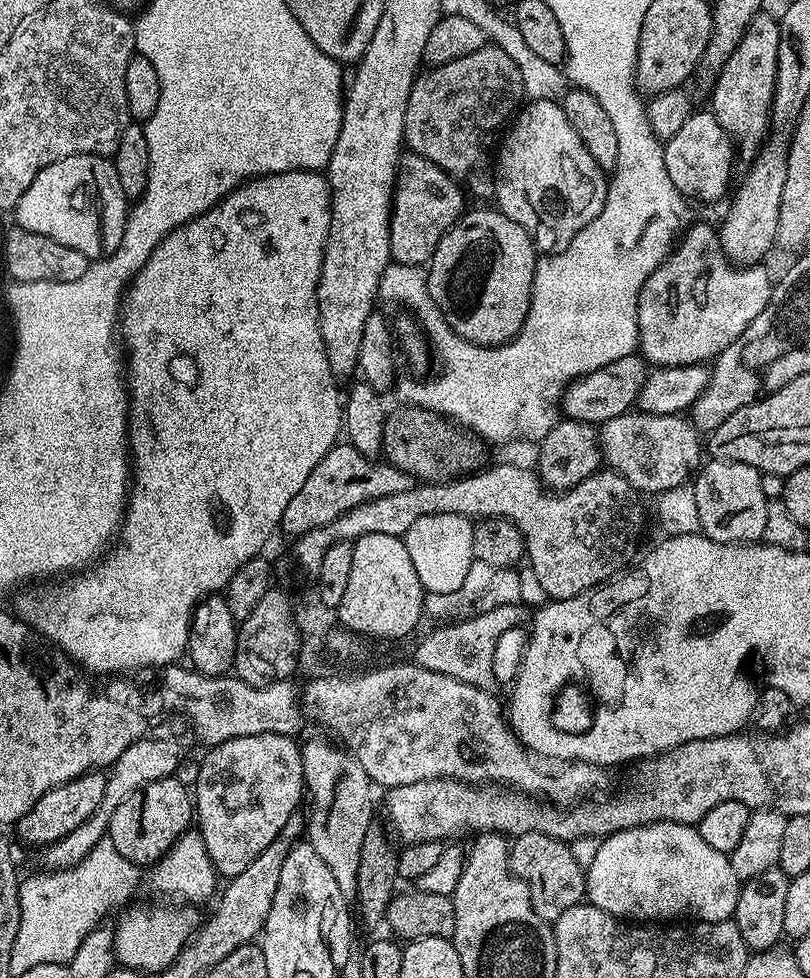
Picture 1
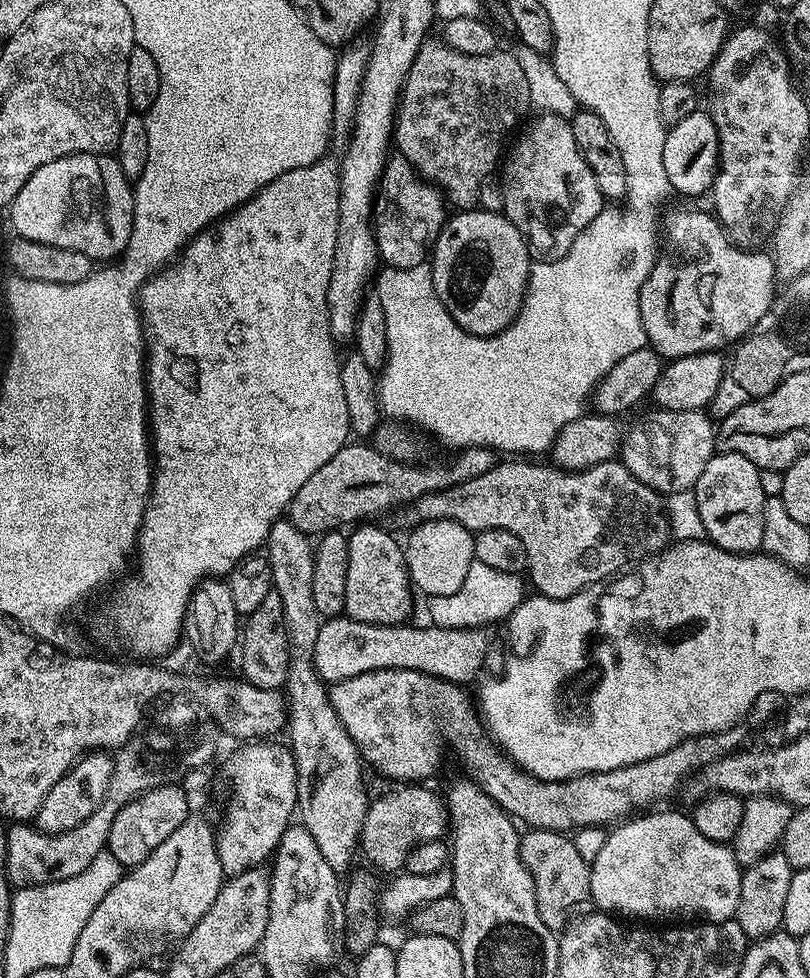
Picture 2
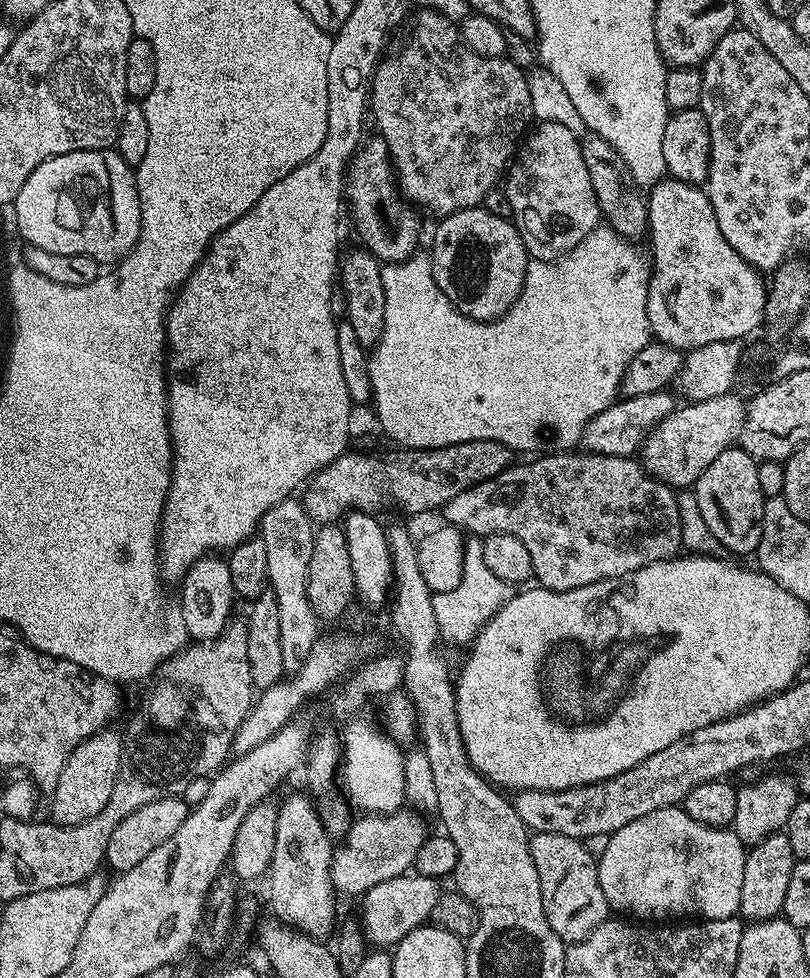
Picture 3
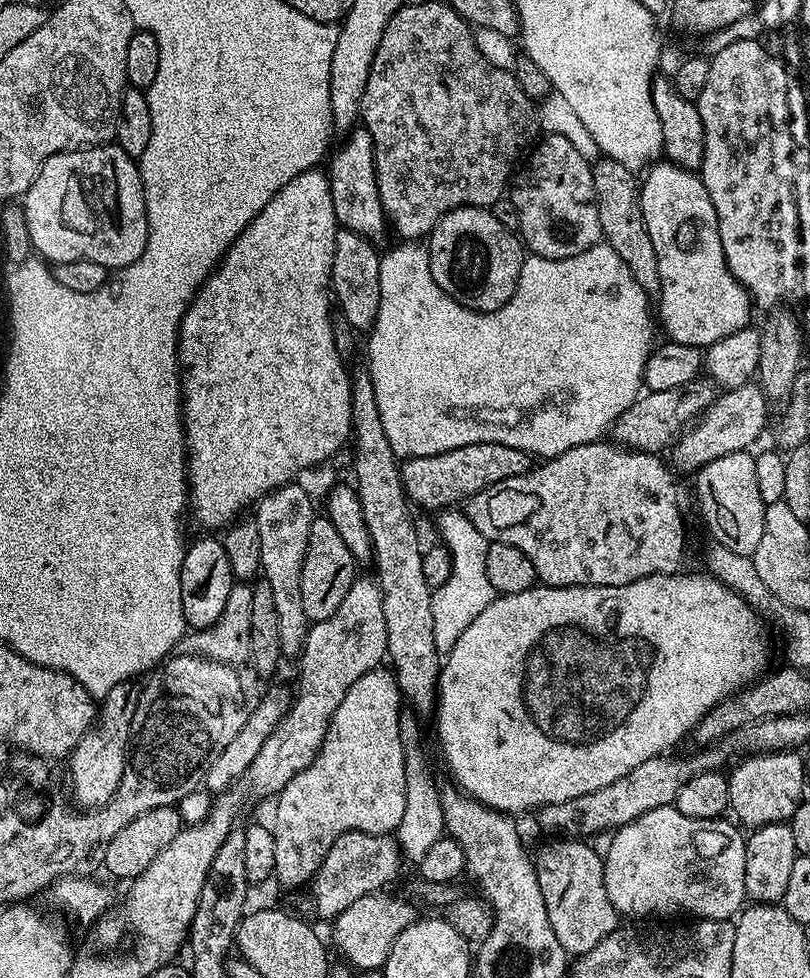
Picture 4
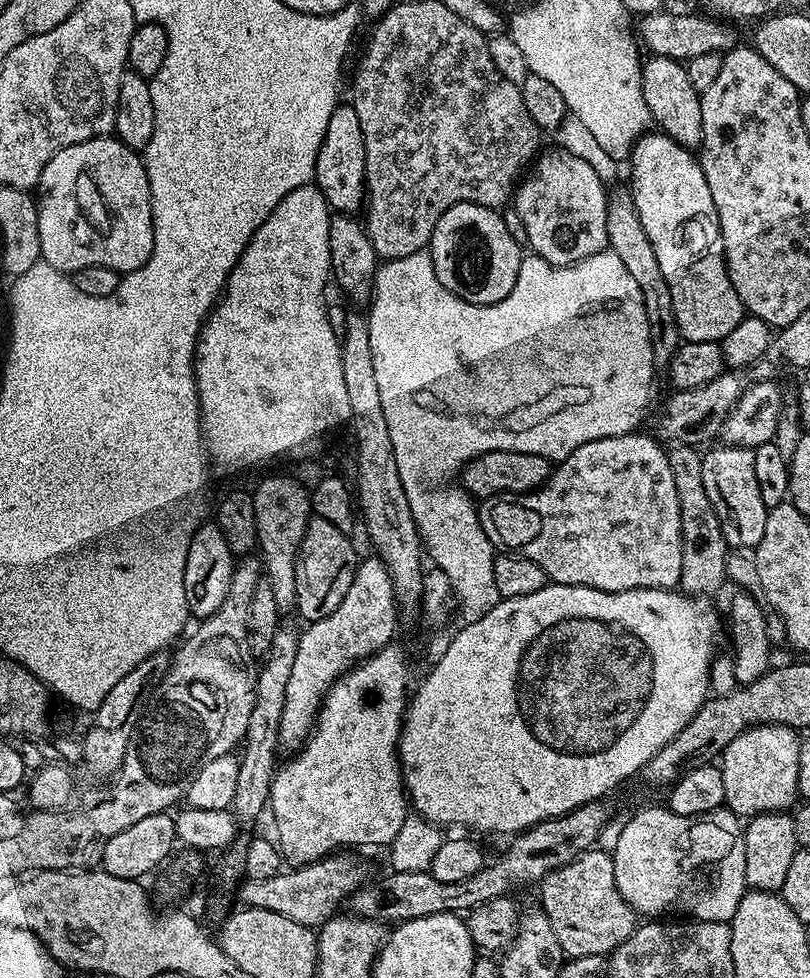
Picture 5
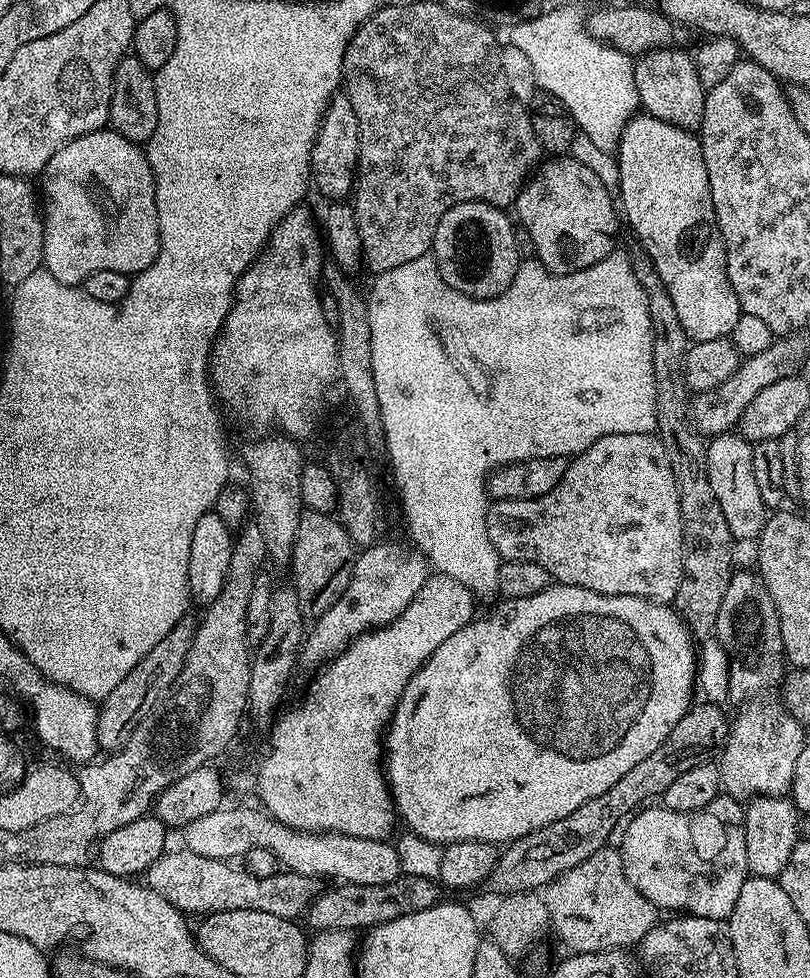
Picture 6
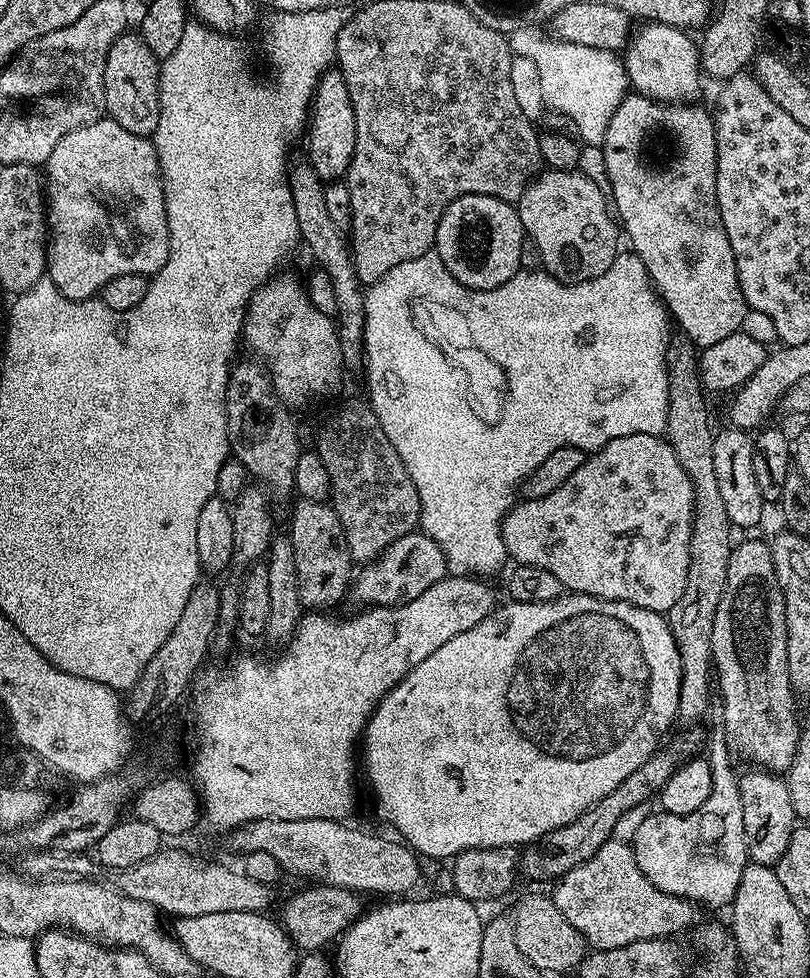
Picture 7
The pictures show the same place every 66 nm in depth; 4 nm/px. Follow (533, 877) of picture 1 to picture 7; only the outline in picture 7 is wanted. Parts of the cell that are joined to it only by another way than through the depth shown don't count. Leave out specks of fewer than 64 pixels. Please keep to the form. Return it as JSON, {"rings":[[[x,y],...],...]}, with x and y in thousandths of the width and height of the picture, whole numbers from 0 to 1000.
{"rings":[[[759,857],[749,859],[733,877],[723,877],[719,885],[709,885],[709,890],[690,897],[684,907],[686,912],[680,913],[680,918],[689,930],[731,971],[747,973],[778,967],[778,963],[830,959],[833,953],[844,953],[860,944],[860,925],[812,910],[788,890],[779,862]]]}

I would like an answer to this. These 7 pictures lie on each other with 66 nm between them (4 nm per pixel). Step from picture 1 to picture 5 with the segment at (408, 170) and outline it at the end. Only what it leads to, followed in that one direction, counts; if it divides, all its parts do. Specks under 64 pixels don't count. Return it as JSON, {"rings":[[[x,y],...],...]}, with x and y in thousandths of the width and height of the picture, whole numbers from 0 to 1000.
{"rings":[[[416,105],[412,117],[407,117],[407,129],[398,141],[398,149],[390,163],[388,187],[402,202],[406,214],[415,219],[440,219],[452,204],[449,191],[449,142],[447,129],[442,129],[442,117],[437,117],[433,105]]]}

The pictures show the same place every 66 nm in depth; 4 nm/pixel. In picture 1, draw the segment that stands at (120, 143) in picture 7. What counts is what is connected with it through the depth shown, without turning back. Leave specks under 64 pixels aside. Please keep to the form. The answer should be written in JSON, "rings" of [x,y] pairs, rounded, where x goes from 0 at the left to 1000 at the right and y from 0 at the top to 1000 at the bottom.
{"rings":[[[88,160],[57,170],[57,174],[52,174],[47,182],[37,186],[32,198],[27,198],[27,202],[19,211],[17,220],[20,220],[19,228],[23,232],[42,239],[52,239],[57,243],[67,243],[67,247],[77,247],[77,252],[86,252],[86,256],[96,256],[96,260],[107,262],[110,267],[116,267],[146,256],[159,216],[159,201],[154,200],[151,186],[146,186],[146,174],[135,161]]]}

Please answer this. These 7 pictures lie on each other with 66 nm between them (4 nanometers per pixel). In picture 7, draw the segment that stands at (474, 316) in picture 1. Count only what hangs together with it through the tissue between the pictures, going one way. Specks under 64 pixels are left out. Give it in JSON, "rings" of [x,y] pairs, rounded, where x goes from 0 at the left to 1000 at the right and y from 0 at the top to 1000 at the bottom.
{"rings":[[[580,198],[565,202],[546,219],[536,256],[565,289],[594,299],[630,288],[632,281],[643,277],[641,260],[647,243],[647,232],[637,209],[595,198]]]}

